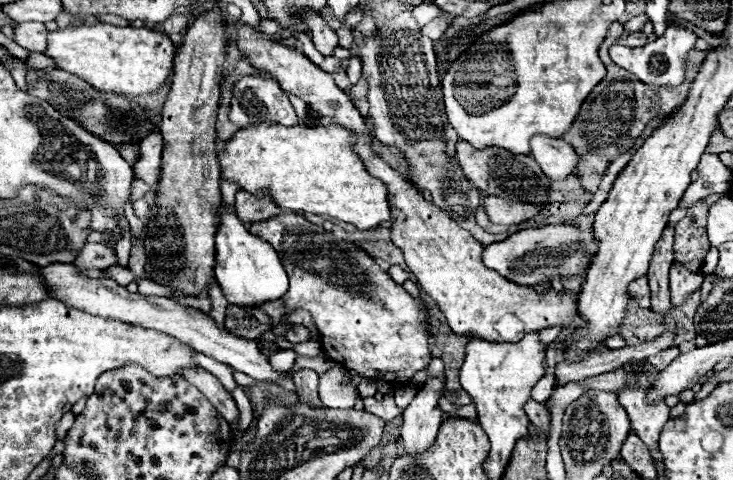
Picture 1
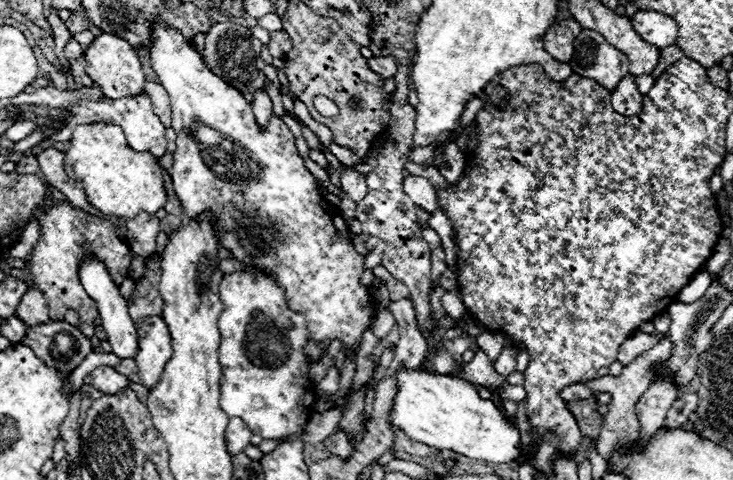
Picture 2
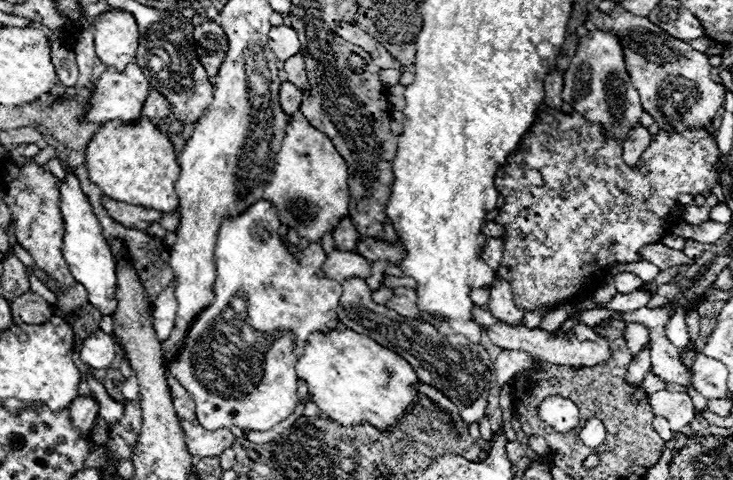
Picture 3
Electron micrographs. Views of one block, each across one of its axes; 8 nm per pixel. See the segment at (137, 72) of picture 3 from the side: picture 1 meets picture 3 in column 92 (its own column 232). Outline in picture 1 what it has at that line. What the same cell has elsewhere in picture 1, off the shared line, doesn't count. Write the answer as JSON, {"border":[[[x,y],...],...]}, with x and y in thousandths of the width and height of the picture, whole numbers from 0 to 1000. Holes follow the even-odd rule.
{"border":[[[330,158],[327,167],[319,171],[311,246],[327,267],[349,258],[349,254],[377,254],[377,258],[387,258],[387,263],[407,258],[404,233],[401,233],[398,217],[393,213],[393,200],[385,192],[379,171],[374,171],[363,158]]]}

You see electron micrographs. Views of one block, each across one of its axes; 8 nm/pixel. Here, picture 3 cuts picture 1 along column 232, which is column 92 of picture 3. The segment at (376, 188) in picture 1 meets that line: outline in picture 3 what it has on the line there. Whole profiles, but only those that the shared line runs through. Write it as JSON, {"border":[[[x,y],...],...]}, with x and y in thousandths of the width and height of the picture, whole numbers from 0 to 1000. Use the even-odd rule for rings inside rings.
{"border":[[[194,246],[194,254],[161,263],[156,263],[156,254],[139,258],[120,292],[115,317],[120,371],[139,396],[142,408],[218,442],[243,433],[237,383],[243,375],[246,350],[240,338],[240,317],[229,283],[221,279],[207,250]]]}

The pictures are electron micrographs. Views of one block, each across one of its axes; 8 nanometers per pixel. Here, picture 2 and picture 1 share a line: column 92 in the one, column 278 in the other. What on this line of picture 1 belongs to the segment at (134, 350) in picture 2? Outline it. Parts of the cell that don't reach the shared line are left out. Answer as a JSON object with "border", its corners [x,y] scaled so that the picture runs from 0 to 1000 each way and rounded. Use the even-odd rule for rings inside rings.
{"border":[[[308,425],[300,429],[300,475],[295,488],[295,583],[311,625],[311,633],[347,646],[357,629],[374,629],[393,604],[393,575],[382,550],[382,538],[371,513],[344,492],[319,442]]]}

